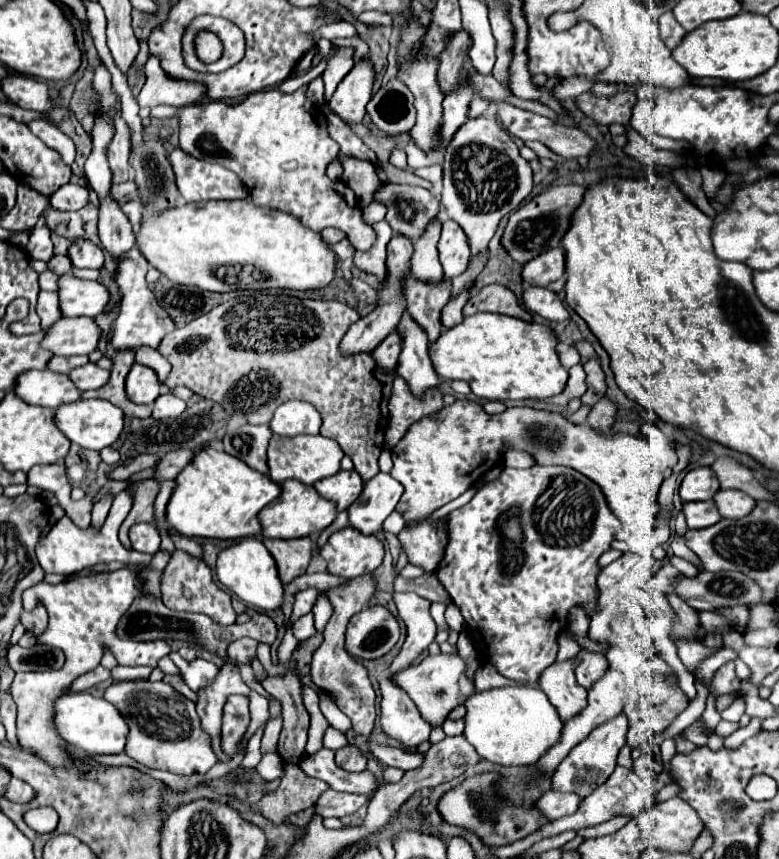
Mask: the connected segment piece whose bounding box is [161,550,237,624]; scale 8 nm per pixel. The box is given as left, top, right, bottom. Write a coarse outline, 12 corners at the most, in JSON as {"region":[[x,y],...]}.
{"region":[[173,556],[163,572],[163,604],[233,624],[231,596],[201,558]]}

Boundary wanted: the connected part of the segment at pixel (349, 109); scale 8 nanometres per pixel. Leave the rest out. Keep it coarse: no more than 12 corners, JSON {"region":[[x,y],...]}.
{"region":[[373,62],[355,66],[337,84],[331,110],[361,122],[371,100]]}

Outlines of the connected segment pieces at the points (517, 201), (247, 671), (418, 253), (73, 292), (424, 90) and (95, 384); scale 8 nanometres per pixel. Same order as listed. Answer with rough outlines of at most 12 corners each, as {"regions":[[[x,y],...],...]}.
{"regions":[[[495,118],[467,120],[443,162],[441,204],[487,252],[533,174]],[[227,657],[227,663],[239,668],[244,682],[250,689],[269,699],[261,683],[255,681],[253,669]],[[441,216],[427,226],[427,240],[413,240],[411,272],[423,282],[439,282],[437,258]],[[59,278],[63,316],[99,316],[109,290],[99,282]],[[405,22],[398,45],[399,79],[415,96],[415,144],[435,150],[443,96],[437,60],[409,62],[425,28]],[[85,364],[69,374],[73,384],[97,390],[109,380],[109,370]]]}

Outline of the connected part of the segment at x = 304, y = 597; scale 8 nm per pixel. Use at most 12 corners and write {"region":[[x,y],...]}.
{"region":[[308,588],[294,596],[292,615],[286,624],[307,614],[317,600],[317,589]]}

